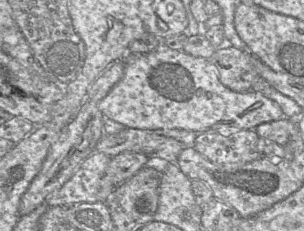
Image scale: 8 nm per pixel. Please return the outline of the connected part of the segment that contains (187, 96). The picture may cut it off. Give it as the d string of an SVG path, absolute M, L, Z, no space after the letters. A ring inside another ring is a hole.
M160 46L145 54L128 52L124 57L124 62L122 79L99 102L98 108L103 116L123 124L126 128L184 129L195 133L218 132L222 135L230 135L240 130L252 130L262 123L277 121L284 117L281 107L275 101L266 98L260 92L230 90L220 82L215 66L210 60L194 57L183 50ZM256 102L261 103L258 109L245 112Z

